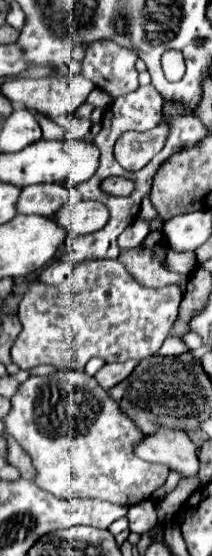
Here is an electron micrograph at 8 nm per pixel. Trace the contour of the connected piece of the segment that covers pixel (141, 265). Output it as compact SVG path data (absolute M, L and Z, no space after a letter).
M160 237L156 245L146 247L140 245L136 249L124 251L120 253L120 263L124 263L124 267L128 269L128 273L132 273L132 277L136 277L136 281L140 281L142 285L152 285L152 287L164 287L164 285L172 285L178 283L182 289L186 287L186 275L178 275L178 273L170 273L164 263L160 259L164 259L168 245L166 239Z

